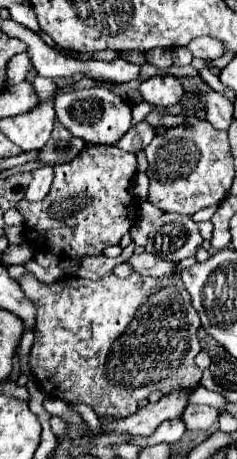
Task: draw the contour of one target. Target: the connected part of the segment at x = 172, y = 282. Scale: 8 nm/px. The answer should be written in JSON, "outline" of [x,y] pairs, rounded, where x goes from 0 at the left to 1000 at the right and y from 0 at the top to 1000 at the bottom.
{"outline":[[[110,593],[76,614],[101,641],[160,662],[127,797],[152,837],[203,863],[287,880],[371,880],[414,906],[532,911],[582,893],[591,871],[658,850],[717,858],[726,850],[810,850],[844,837],[852,806],[819,793],[844,767],[844,693],[743,593],[700,597],[700,606],[608,606],[591,597],[498,606],[447,597],[447,606],[422,610],[346,610],[270,601],[219,619],[186,619],[152,610],[135,593]]]}

